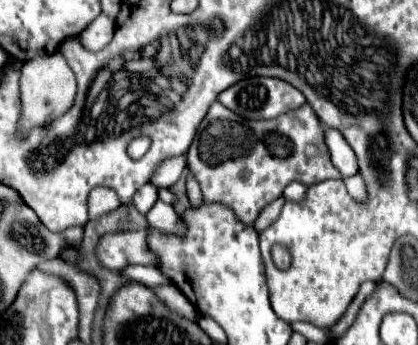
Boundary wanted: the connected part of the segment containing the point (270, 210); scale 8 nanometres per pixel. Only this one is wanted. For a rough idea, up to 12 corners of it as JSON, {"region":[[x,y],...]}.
{"region":[[283,197],[269,203],[259,219],[255,221],[255,229],[263,231],[269,227],[277,215],[281,207],[285,203]]}

